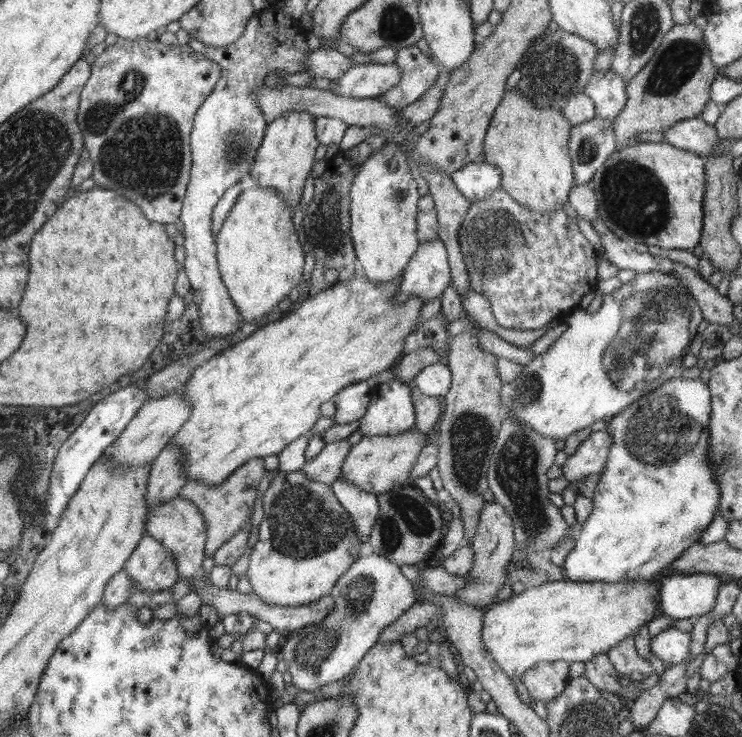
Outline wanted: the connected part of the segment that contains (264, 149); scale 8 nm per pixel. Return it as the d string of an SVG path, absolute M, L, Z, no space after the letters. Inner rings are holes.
M290 111L267 123L251 167L250 175L255 184L274 189L289 206L292 214L294 214L292 208L299 206L306 177L315 164L314 157L319 140L315 133L314 119L315 116L309 112Z

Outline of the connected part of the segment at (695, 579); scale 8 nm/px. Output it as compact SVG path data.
M674 572L662 580L659 589L660 613L675 620L699 618L714 608L719 588L717 575Z

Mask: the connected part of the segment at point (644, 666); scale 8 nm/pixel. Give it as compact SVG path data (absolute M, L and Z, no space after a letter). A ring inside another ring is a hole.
M634 634L628 636L624 641L620 642L614 649L607 652L610 657L612 666L617 670L617 672L622 675L628 675L636 678L645 678L654 673L650 661L642 658L637 652L634 643Z

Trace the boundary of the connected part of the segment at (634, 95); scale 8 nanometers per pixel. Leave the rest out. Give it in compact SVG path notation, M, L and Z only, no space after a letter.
M690 21L675 26L666 34L656 52L644 68L625 85L627 101L620 114L613 120L617 147L638 143L635 140L642 132L664 132L669 126L684 119L699 117L710 98L710 87L717 75L717 68L710 58L709 48L699 27Z

